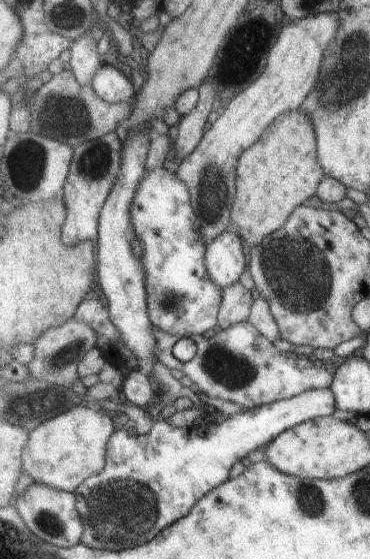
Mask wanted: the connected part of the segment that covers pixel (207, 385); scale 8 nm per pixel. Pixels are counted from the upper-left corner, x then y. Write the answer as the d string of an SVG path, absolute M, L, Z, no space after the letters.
M251 321L223 329L209 339L204 335L193 335L193 340L198 344L198 352L186 363L174 355L174 345L184 336L158 328L156 331L159 334L156 355L161 362L172 369L183 371L207 395L237 402L246 410L290 399L308 390L332 388L336 381L336 374L327 369L326 365L302 369L298 365L298 354L278 349Z

